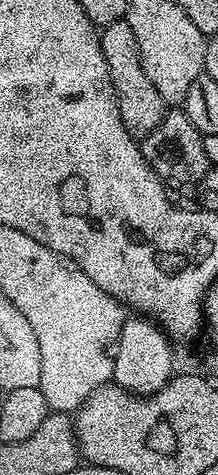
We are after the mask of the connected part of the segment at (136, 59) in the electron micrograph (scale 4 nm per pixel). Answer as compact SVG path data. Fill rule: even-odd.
M125 18L112 21L101 28L100 38L104 57L108 61L108 73L112 77L116 101L120 105L120 121L124 121L124 129L128 129L128 133L135 137L150 134L153 136L155 134L153 131L161 125L162 118L168 111L168 105L160 97L160 93L156 93L156 85L152 85L148 73L144 73L144 65L140 61L140 49L136 41L136 33L132 33L132 25L128 25Z

